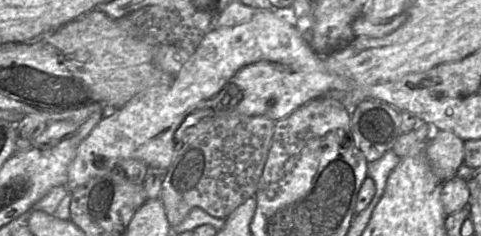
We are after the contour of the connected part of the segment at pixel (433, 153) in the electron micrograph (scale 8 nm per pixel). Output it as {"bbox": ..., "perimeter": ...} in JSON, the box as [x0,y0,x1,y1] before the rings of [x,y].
{"bbox":[425,130,464,183],"perimeter":[[[439,130],[427,141],[425,153],[442,183],[451,180],[464,165],[464,141],[447,131]]]}

